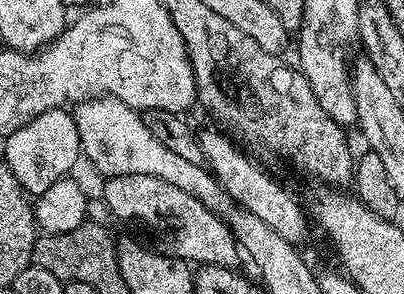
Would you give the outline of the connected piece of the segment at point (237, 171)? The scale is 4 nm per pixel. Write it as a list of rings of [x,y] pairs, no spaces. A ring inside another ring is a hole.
[[[199,130],[197,132],[205,166],[218,179],[218,184],[225,189],[235,204],[260,217],[272,229],[276,229],[276,233],[280,233],[284,241],[302,245],[306,239],[306,215],[294,200],[293,193],[284,184],[277,183],[264,168],[257,167],[245,155],[247,152],[229,134],[218,131]]]

